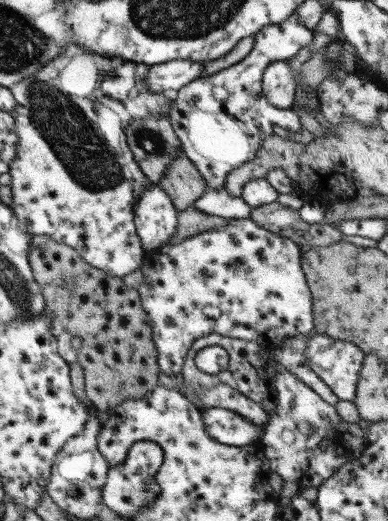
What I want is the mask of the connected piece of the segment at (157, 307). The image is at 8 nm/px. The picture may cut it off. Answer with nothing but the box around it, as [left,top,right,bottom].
[136,218,313,378]

